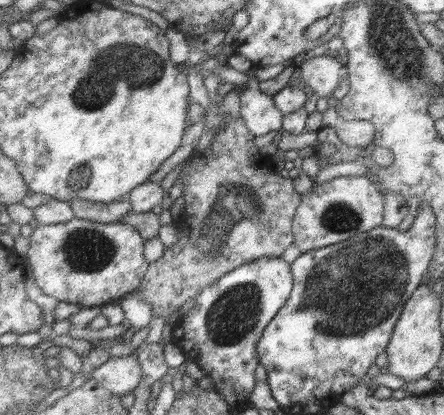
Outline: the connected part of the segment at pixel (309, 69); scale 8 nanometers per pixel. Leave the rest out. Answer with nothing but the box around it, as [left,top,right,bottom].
[300,55,345,97]

